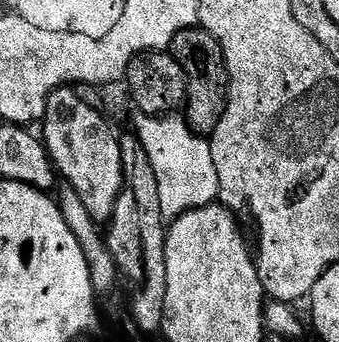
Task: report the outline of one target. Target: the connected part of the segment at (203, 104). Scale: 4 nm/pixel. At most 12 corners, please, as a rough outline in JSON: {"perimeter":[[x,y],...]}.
{"perimeter":[[187,31],[172,55],[186,76],[185,120],[221,130],[232,89],[224,51]]}

